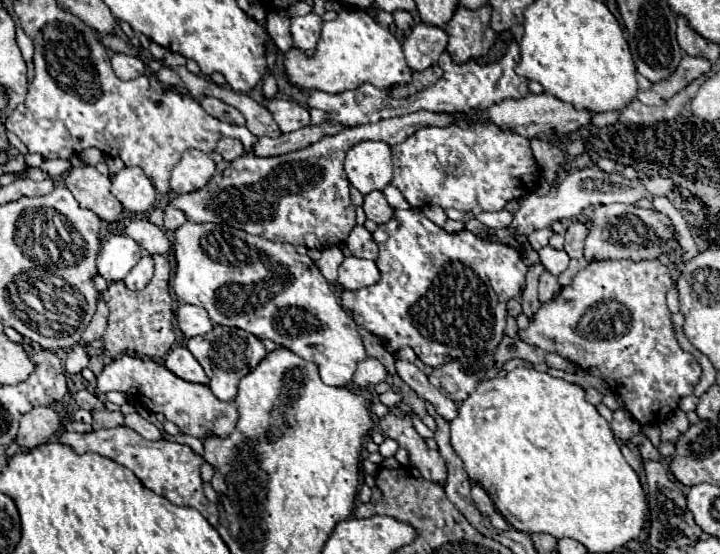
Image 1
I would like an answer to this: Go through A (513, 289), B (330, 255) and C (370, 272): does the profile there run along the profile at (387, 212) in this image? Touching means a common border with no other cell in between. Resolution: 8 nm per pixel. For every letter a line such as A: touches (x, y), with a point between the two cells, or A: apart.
A: touches (389, 219)
B: apart
C: apart

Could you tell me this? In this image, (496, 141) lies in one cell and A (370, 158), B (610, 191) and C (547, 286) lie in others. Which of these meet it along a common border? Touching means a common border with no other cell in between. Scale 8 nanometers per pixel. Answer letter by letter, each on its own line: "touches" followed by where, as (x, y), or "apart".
A: touches (392, 164)
B: touches (527, 194)
C: apart

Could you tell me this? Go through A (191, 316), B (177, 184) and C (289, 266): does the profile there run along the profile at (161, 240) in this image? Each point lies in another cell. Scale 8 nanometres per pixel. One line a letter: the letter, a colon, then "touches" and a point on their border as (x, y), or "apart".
A: apart
B: apart
C: touches (171, 243)

